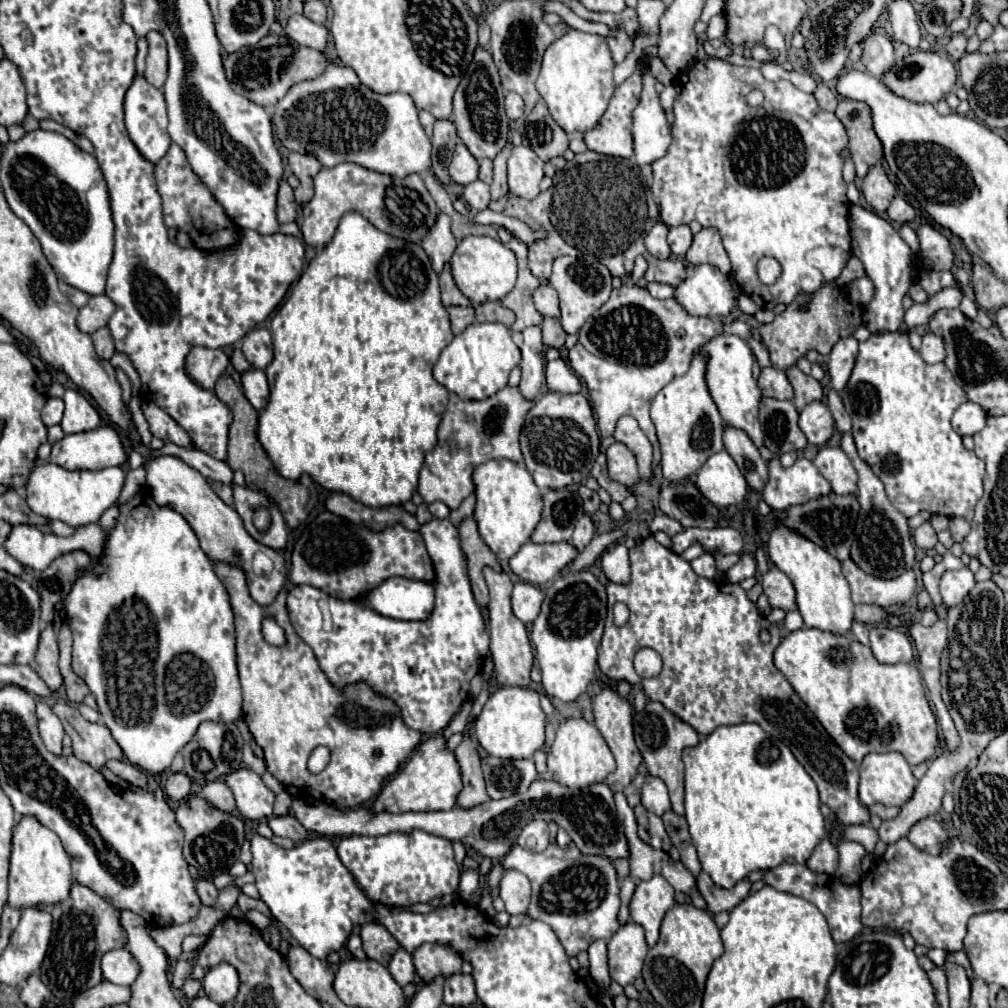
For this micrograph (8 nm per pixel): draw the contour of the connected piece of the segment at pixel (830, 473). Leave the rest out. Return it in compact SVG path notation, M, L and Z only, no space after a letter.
M822 446L818 450L818 456L814 458L814 466L830 482L836 494L848 496L858 492L858 474L842 448Z

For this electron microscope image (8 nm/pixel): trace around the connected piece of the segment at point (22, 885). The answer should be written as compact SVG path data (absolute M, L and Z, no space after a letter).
M20 816L12 836L10 876L8 876L8 904L14 908L50 906L68 898L72 886L70 856L66 854L56 832L40 824L34 816Z

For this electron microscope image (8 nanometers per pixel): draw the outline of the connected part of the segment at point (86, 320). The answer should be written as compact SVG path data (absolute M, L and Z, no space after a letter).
M106 294L92 296L90 302L84 308L80 308L76 324L78 324L78 328L82 332L94 334L98 328L104 328L108 324L108 320L114 314L114 310L116 310L116 306Z

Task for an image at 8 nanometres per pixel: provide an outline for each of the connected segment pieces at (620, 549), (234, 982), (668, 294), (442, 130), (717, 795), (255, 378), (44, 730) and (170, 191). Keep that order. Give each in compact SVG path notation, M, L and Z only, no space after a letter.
M614 544L602 556L602 570L614 584L630 584L630 560L624 544Z
M218 964L204 976L204 992L218 1004L232 1002L238 996L238 972L230 964Z
M650 282L646 288L648 288L648 292L650 292L654 298L660 298L660 300L666 300L666 298L672 298L672 296L674 296L674 288L672 288L670 284Z
M436 120L434 134L432 134L432 172L438 178L438 182L444 186L452 184L448 166L452 160L456 140L458 136L454 124L450 120Z
M744 722L744 724L736 724L736 726L720 726L712 734L708 734L698 746L684 748L682 760L684 760L684 766L686 766L686 820L688 820L688 826L690 826L692 844L698 852L702 870L712 878L712 882L718 888L732 888L738 880L746 878L752 870L772 870L772 868L776 868L784 862L804 864L810 858L814 846L824 838L826 826L824 826L824 816L820 812L820 800L818 800L818 790L816 790L814 780L802 768L802 764L794 758L790 748L786 744L782 744L778 738L772 738L770 734L766 734L758 724Z
M250 368L250 370L242 372L242 390L244 390L246 398L250 400L250 404L256 410L262 410L264 404L268 402L268 382L266 382L264 370Z
M46 702L38 704L38 728L40 728L40 736L44 740L44 746L48 748L48 752L60 756L62 754L62 738L64 738L64 728L62 722L56 714L52 714L50 706Z
M170 144L166 156L156 164L156 182L158 182L158 192L162 196L164 222L168 228L176 228L190 234L192 242L202 250L226 248L238 240L236 224L224 214L222 206L212 198L208 188L200 184L184 152L176 144Z

